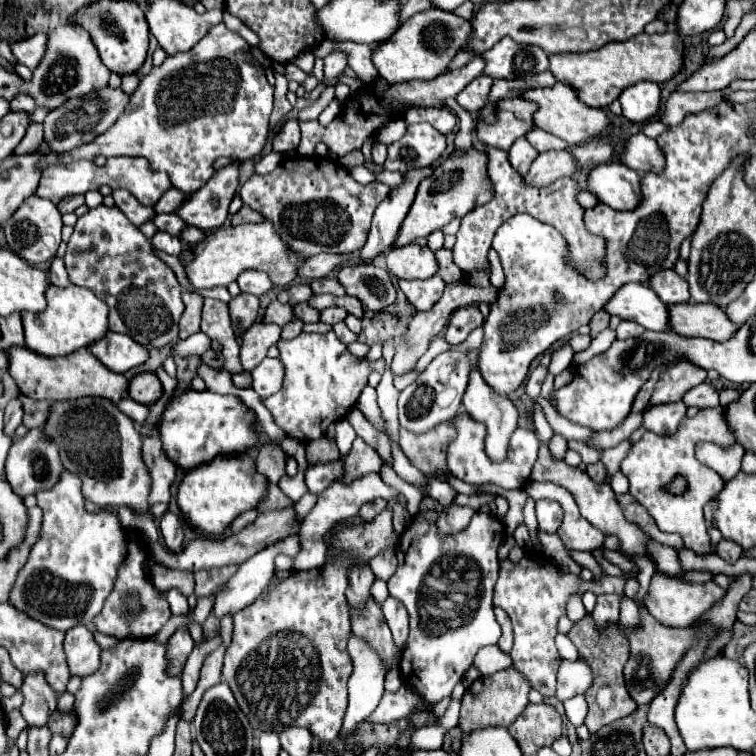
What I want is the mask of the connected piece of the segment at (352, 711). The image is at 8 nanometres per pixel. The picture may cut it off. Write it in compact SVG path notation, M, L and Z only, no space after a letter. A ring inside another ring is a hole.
M350 634L348 650L350 650L350 656L354 660L354 672L352 672L352 676L348 680L348 692L350 692L348 698L350 698L350 704L348 704L346 718L344 718L342 732L340 732L342 738L348 738L348 736L356 734L356 728L374 712L385 692L383 679L380 679L385 676L384 663L378 653L366 641L358 638L358 636L354 636L354 634Z

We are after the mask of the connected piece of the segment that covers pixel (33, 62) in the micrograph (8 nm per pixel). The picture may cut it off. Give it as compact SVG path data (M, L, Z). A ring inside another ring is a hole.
M34 34L30 38L10 42L10 48L18 62L22 62L28 68L36 68L46 50L46 34Z

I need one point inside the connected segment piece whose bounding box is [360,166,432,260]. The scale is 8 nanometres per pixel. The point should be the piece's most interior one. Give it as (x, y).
(389, 215)

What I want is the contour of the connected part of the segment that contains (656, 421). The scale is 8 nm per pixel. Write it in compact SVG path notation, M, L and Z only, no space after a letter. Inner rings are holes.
M682 400L672 404L660 404L646 410L644 428L660 436L670 436L678 430L678 424L684 416L686 416L686 404Z

